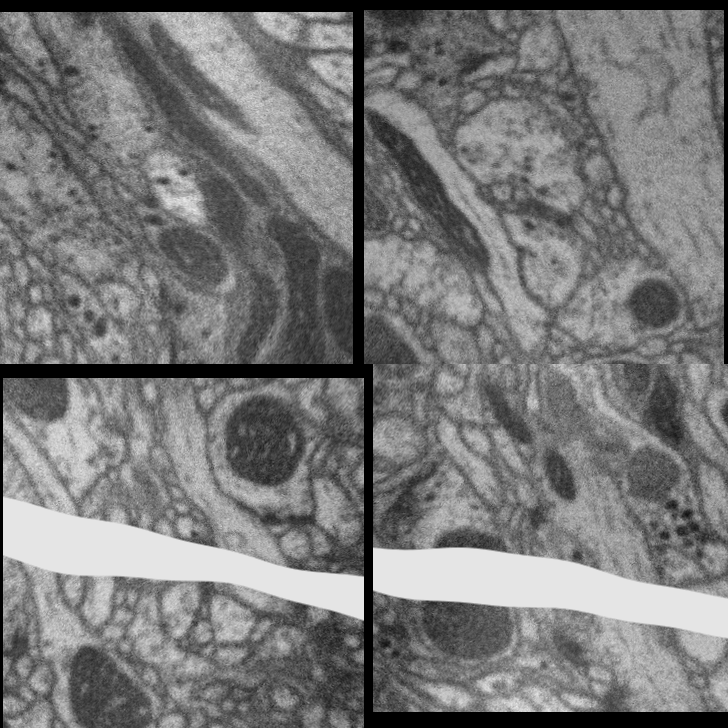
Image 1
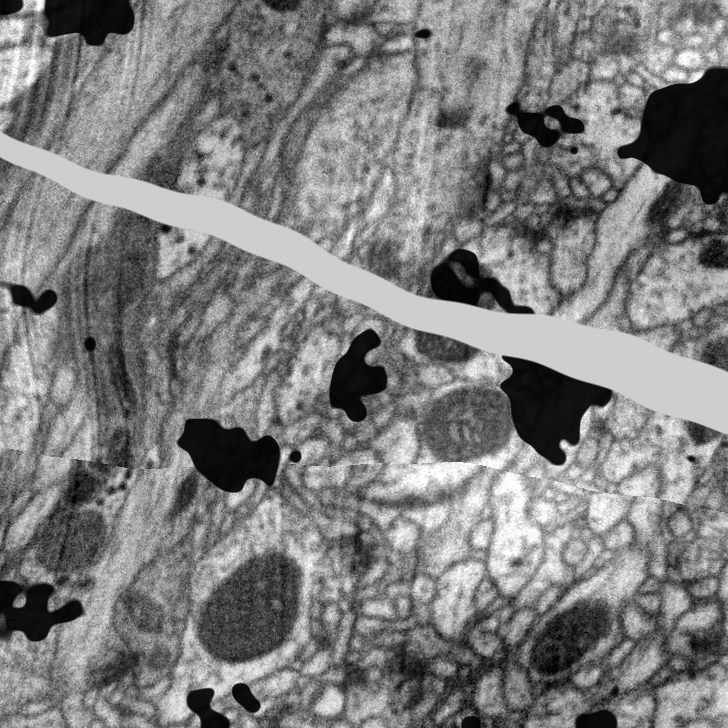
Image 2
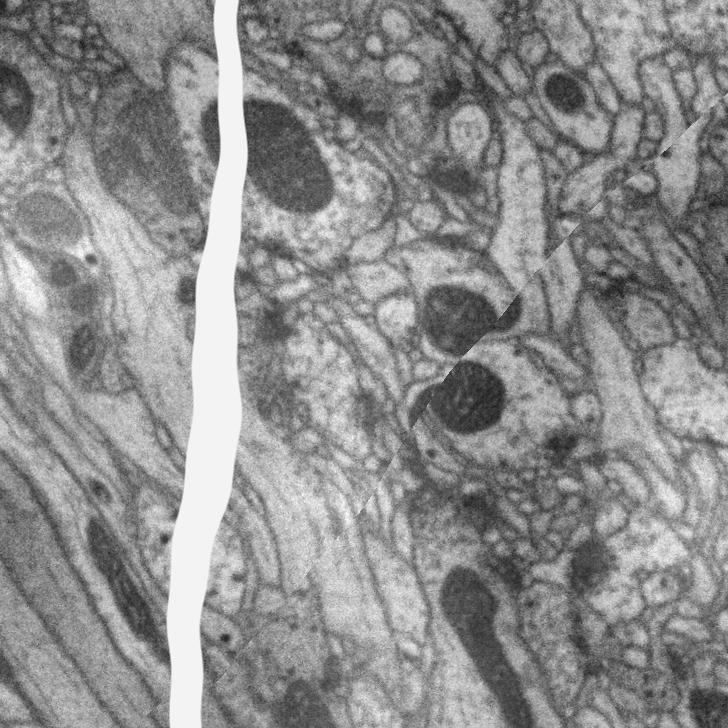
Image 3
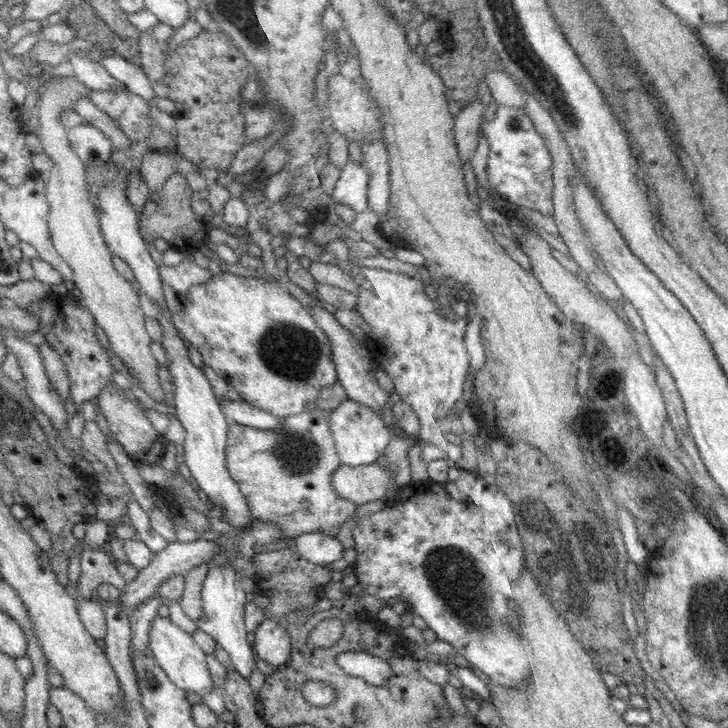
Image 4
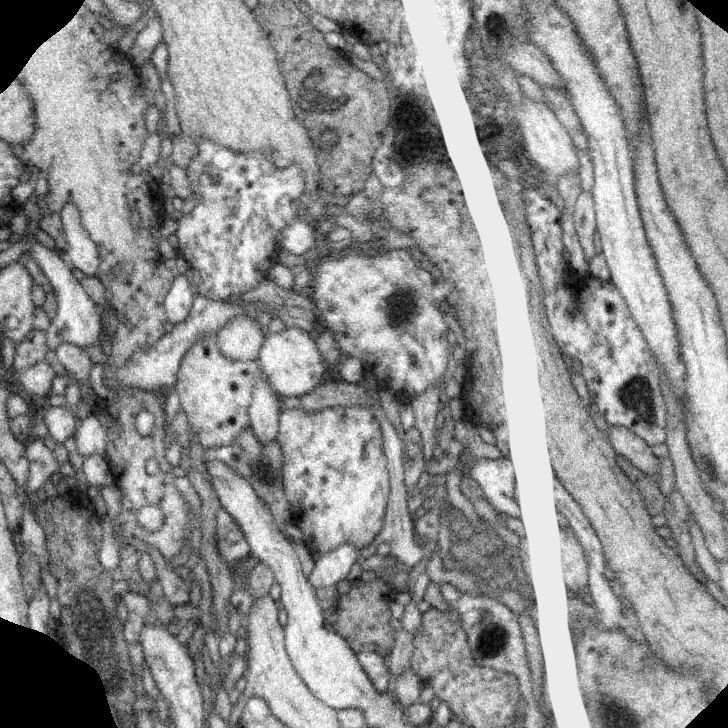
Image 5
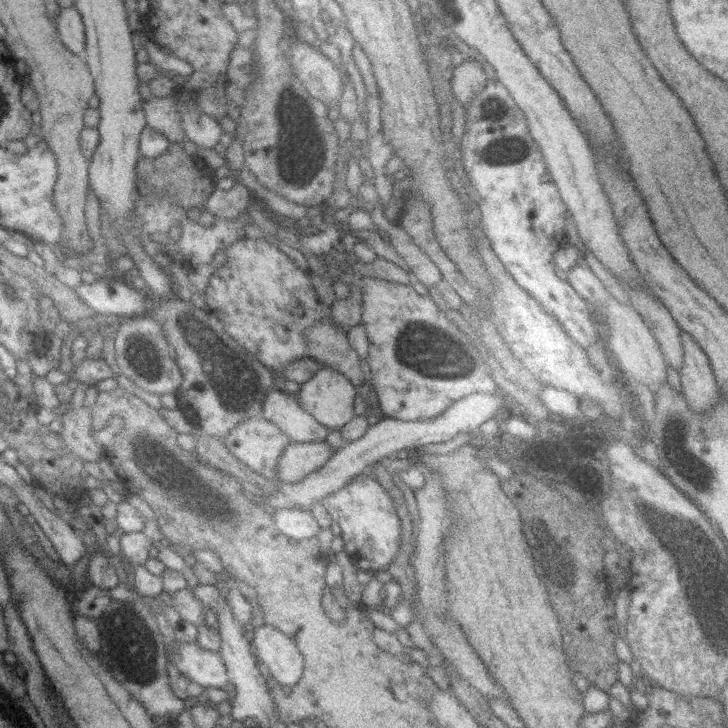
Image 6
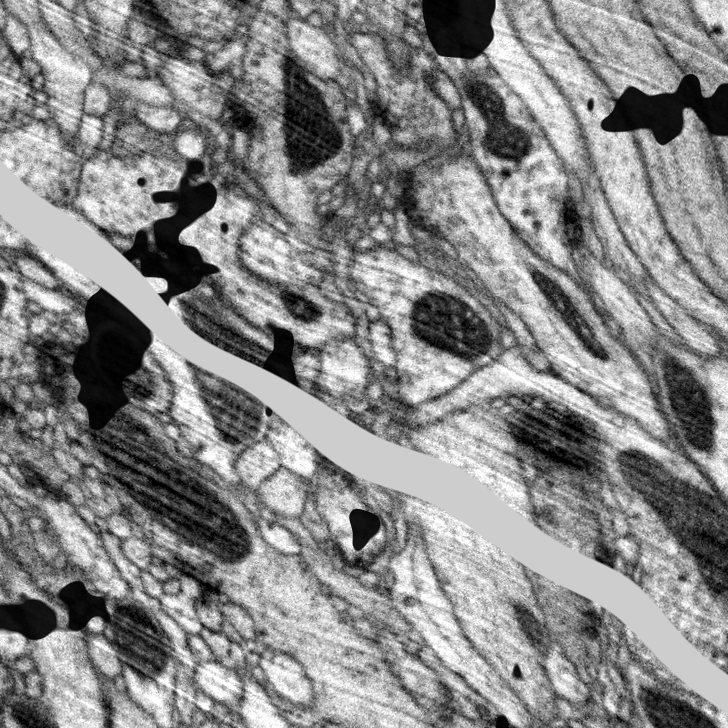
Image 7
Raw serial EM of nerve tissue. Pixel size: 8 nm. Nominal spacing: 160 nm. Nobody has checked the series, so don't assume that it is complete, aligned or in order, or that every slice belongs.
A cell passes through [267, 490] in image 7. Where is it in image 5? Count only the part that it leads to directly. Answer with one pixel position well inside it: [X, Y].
[239, 338]

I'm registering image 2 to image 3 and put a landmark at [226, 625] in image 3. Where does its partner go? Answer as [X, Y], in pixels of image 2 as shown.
[238, 91]

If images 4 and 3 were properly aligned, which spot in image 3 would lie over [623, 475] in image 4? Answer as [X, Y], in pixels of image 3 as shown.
[69, 244]

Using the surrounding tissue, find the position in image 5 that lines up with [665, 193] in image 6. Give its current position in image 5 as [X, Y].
[699, 232]

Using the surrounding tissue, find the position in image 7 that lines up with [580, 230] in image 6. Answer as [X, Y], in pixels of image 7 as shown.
[589, 222]

